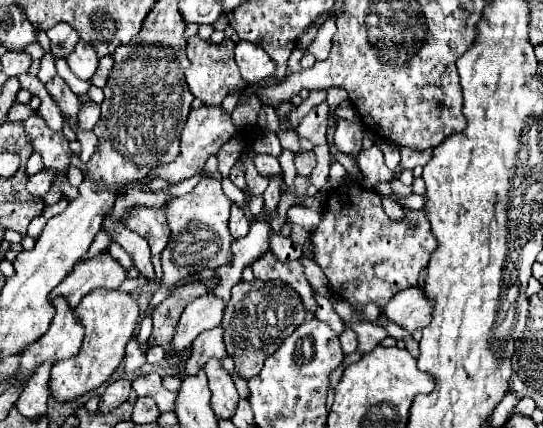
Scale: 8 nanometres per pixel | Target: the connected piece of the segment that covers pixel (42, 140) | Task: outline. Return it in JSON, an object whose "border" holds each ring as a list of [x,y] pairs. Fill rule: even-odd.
{"border":[[[37,114],[23,120],[23,128],[31,140],[33,152],[43,158],[43,170],[55,174],[53,184],[67,186],[67,170],[71,166],[71,148],[69,140],[61,132],[53,132],[43,118]]]}

